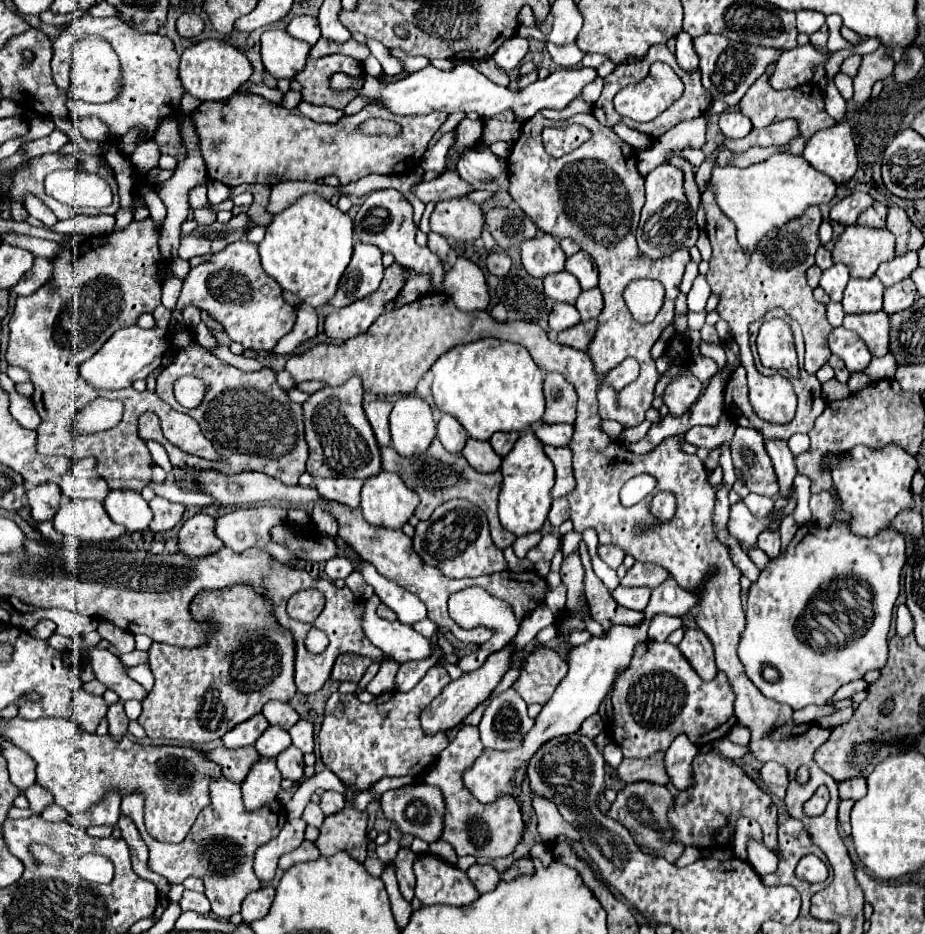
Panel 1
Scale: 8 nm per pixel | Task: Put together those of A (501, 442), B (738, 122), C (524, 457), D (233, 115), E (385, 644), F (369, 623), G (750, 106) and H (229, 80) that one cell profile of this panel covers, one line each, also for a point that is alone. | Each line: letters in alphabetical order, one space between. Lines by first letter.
A
B
C
D
E F
G
H

